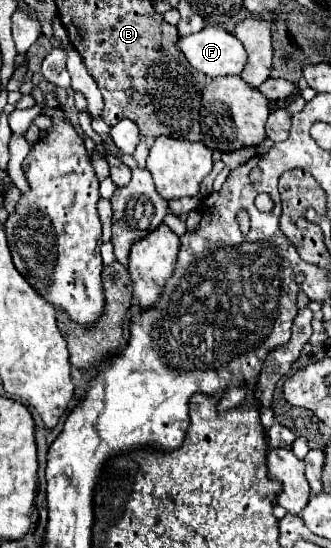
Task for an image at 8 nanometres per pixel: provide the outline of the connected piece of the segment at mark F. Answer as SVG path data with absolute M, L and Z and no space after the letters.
M204 27L198 33L190 33L178 39L178 47L188 59L188 63L208 77L222 77L222 75L240 75L246 65L246 51L242 43L228 31L220 27Z

